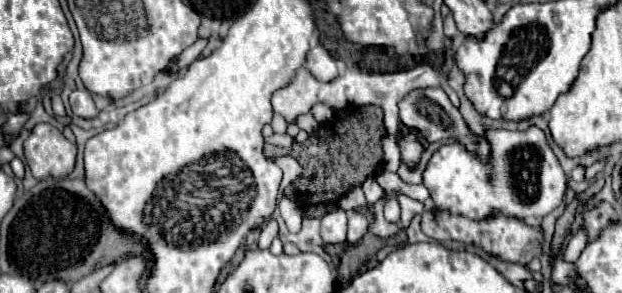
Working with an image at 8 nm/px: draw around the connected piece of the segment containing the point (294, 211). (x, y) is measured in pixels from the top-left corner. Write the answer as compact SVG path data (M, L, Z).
M283 197L283 201L279 203L279 210L289 231L298 232L302 225L303 210L297 202Z

